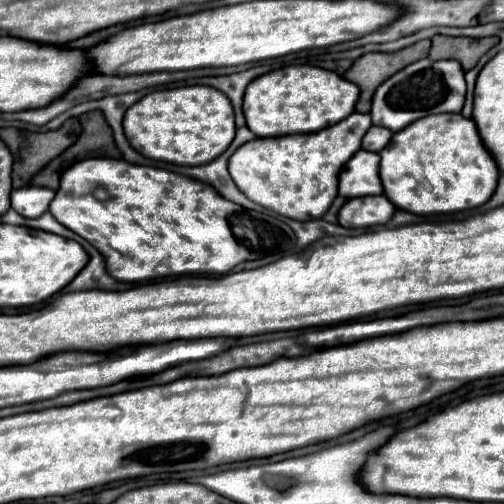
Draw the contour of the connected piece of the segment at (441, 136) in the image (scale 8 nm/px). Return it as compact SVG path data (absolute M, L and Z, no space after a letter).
M427 115L403 131L395 133L391 143L379 153L379 177L385 197L397 209L413 215L441 215L475 209L493 195L499 169L483 147L473 119L455 115Z

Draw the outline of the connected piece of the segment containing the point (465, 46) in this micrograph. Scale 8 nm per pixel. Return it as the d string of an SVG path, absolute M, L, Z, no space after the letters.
M435 35L431 39L431 51L429 59L455 59L461 63L463 71L469 71L477 65L477 61L499 43L497 37L483 37L483 39L471 39L471 37L445 37Z

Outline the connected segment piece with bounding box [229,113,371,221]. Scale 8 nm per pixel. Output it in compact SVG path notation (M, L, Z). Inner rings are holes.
M353 113L333 127L317 133L295 133L287 137L257 137L243 143L229 159L235 185L255 203L297 221L323 217L337 197L337 177L347 159L361 149L361 139L371 127L371 115Z

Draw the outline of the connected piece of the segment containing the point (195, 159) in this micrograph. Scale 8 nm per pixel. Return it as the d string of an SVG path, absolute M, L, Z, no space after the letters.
M175 87L153 91L129 107L123 119L123 129L131 147L141 155L195 167L217 159L231 145L235 137L235 115L227 95L213 87Z

